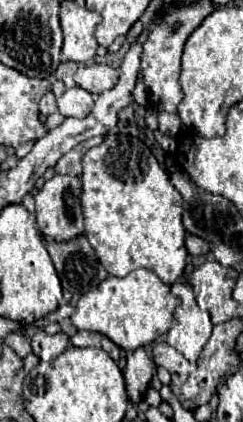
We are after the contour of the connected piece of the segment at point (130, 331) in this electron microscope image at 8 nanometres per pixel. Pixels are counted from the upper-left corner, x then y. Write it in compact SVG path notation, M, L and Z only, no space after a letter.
M139 268L127 274L125 278L109 276L97 288L83 294L75 306L71 322L77 330L99 332L113 340L121 350L137 350L139 346L147 346L161 338L173 320L173 312L179 300L169 292L157 274L151 270Z

